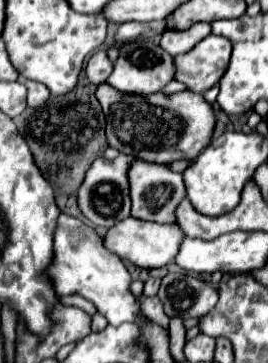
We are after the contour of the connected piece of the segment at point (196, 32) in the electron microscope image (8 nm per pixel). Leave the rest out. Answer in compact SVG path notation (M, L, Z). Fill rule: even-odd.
M205 21L197 23L197 25L191 25L185 31L165 31L163 37L161 37L161 47L167 53L173 53L173 57L175 57L179 53L191 51L209 33L211 33L211 23L205 23Z

